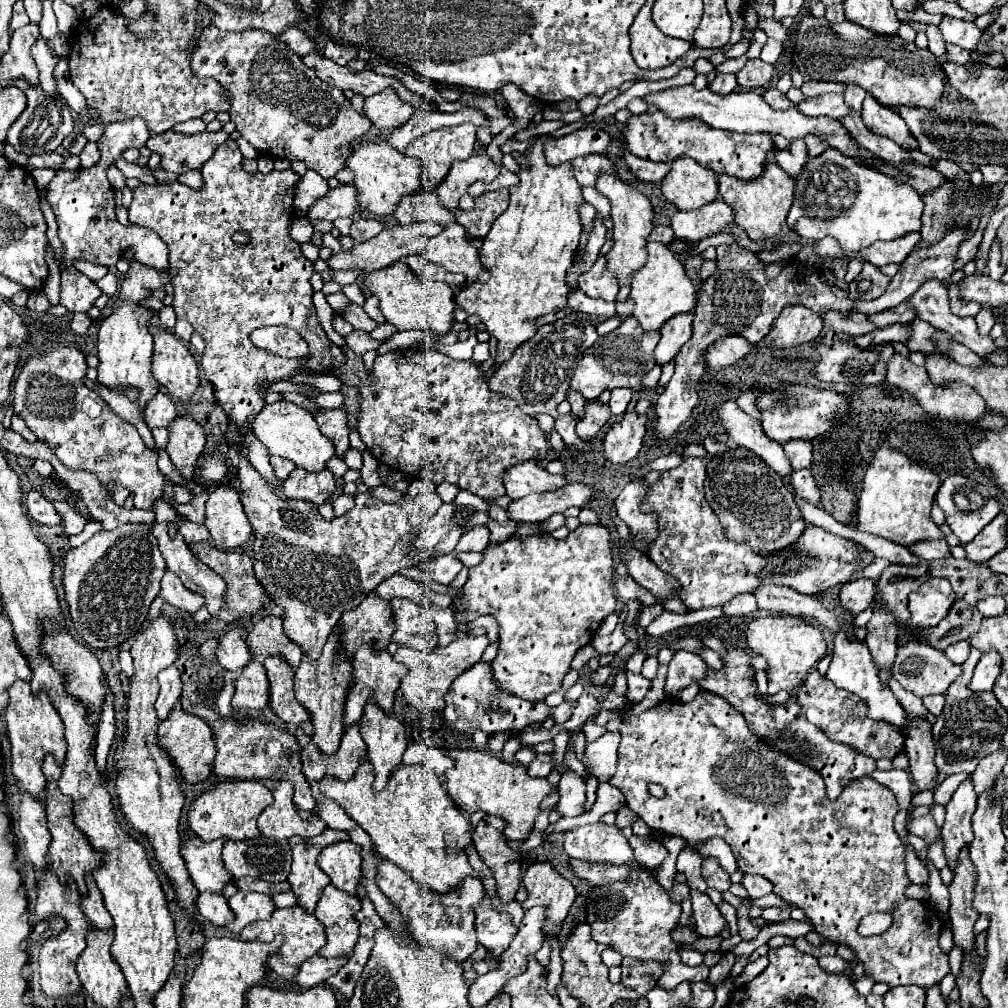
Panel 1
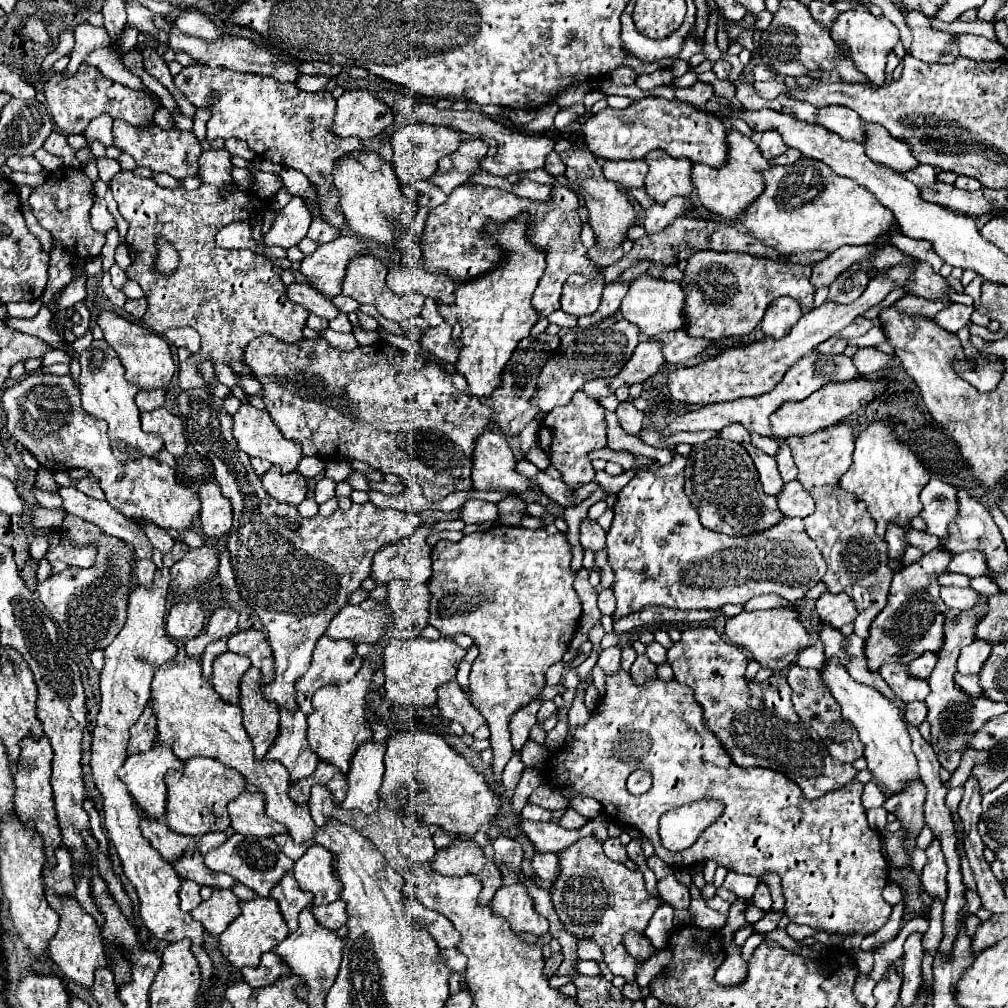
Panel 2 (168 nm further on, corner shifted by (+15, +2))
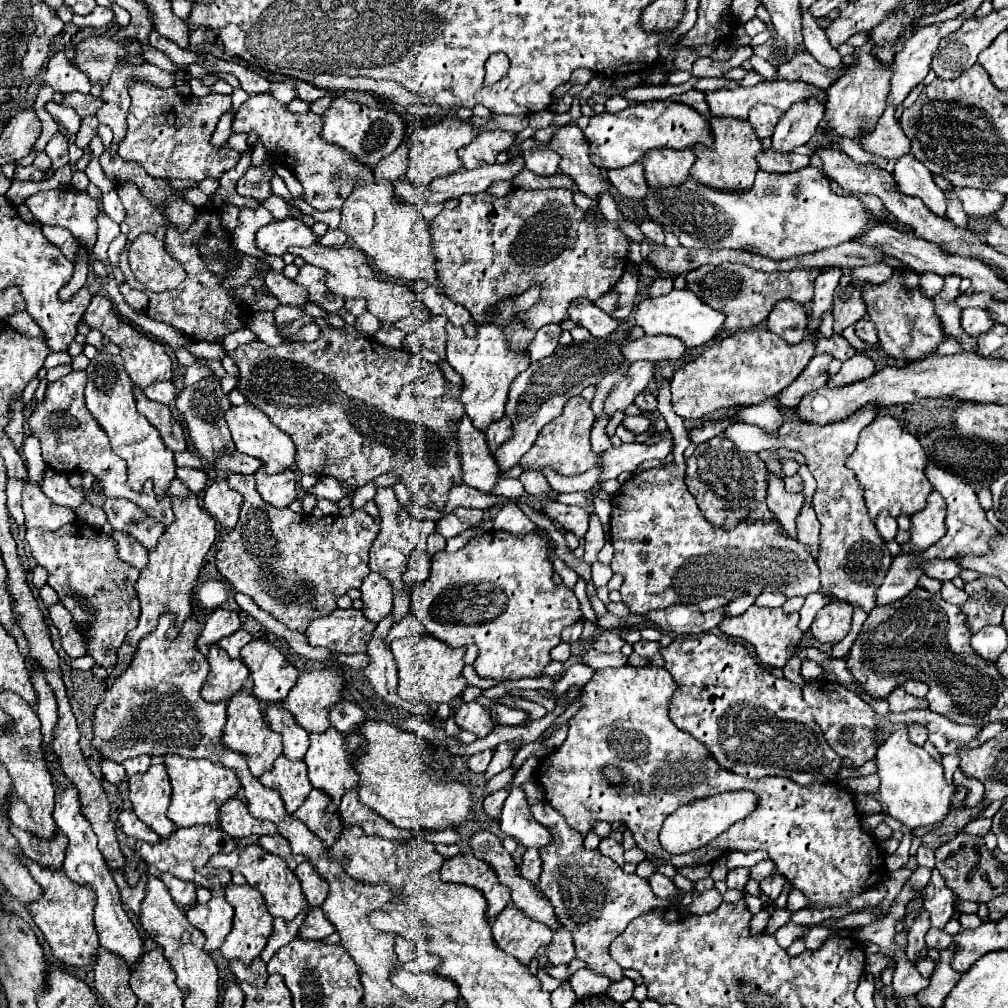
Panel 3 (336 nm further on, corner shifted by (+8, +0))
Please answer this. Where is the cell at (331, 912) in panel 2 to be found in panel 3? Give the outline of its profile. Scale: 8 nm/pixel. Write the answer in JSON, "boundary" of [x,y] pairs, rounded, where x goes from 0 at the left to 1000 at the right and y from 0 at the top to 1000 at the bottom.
{"boundary":[[[310,901],[298,921],[298,931],[325,931],[331,925],[333,921],[329,919],[329,915],[325,915],[321,903]]]}

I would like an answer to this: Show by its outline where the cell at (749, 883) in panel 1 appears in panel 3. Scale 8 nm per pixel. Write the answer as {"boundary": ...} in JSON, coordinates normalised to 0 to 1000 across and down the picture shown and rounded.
{"boundary":[[[728,861],[720,869],[720,879],[722,881],[738,881],[742,873],[744,873],[744,863],[742,861]]]}

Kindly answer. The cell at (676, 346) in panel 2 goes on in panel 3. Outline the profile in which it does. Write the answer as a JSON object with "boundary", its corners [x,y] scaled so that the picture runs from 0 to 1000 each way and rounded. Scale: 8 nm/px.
{"boundary":[[[639,333],[635,337],[627,337],[617,345],[617,351],[623,359],[631,357],[645,357],[645,359],[659,359],[659,357],[675,357],[681,347],[675,335],[667,333]]]}

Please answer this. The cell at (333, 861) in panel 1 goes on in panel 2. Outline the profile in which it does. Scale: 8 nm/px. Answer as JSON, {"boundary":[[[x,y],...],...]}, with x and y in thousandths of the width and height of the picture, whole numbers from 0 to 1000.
{"boundary":[[[309,839],[293,855],[293,873],[301,885],[311,887],[311,897],[326,897],[334,893],[334,873],[330,873],[330,847],[318,839]]]}

